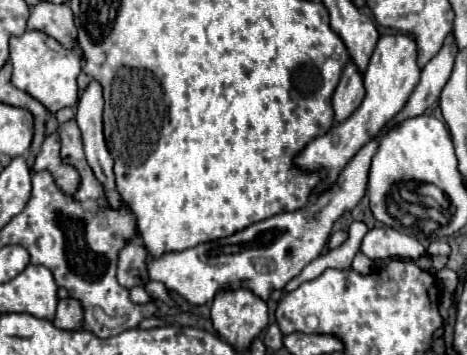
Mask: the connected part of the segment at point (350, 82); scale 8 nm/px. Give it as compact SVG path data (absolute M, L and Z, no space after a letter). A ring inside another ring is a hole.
M349 62L343 70L339 88L335 90L335 96L333 96L335 120L343 122L345 118L349 118L349 114L353 114L353 110L357 110L357 106L363 102L363 96L365 96L363 74L353 62Z

